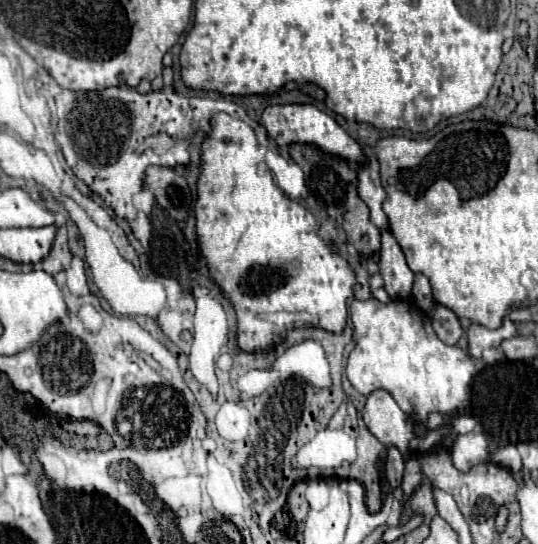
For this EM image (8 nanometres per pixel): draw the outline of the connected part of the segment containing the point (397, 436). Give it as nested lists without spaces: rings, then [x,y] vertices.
[[[373,391],[367,397],[363,421],[383,445],[397,447],[405,459],[409,457],[407,443],[415,437],[413,423],[387,391]]]

